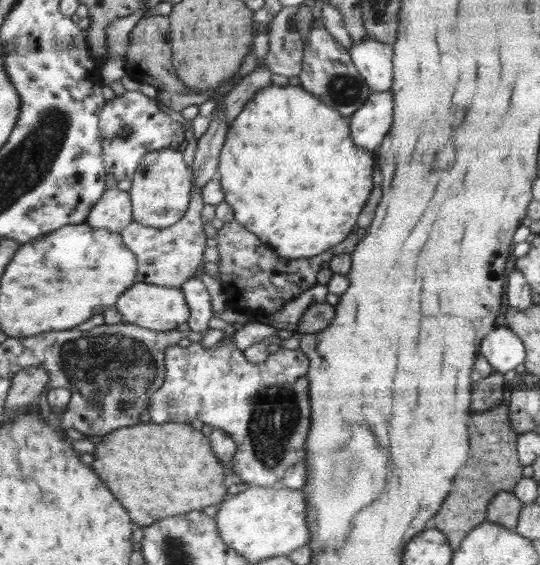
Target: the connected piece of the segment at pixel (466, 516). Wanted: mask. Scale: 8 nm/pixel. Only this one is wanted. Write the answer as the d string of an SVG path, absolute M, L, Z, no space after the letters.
M503 403L479 413L472 415L472 459L468 459L468 467L464 467L464 471L460 471L456 477L456 487L452 487L448 503L444 503L444 507L440 507L440 515L432 519L434 525L431 526L448 536L453 549L458 549L468 533L487 519L487 507L491 499L501 491L513 492L515 485L523 478L524 465L520 463L517 454L519 435L510 427L511 403Z

